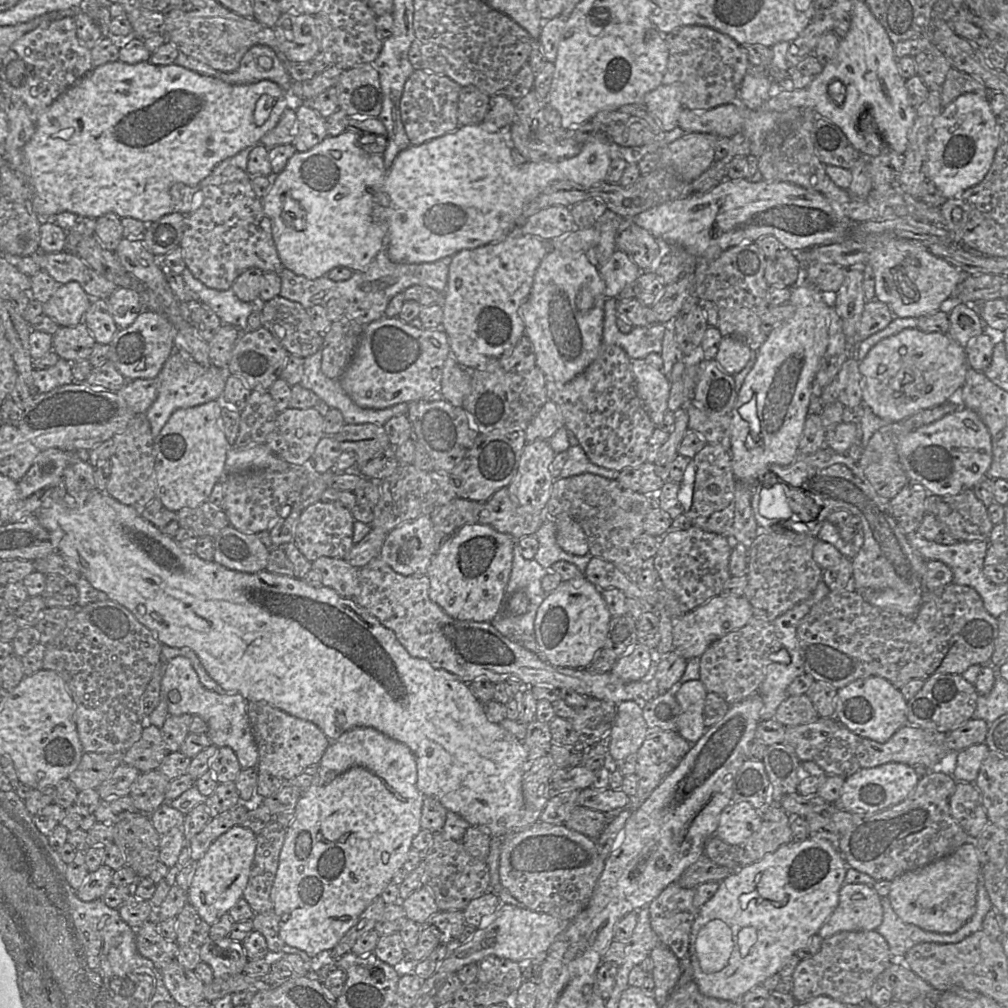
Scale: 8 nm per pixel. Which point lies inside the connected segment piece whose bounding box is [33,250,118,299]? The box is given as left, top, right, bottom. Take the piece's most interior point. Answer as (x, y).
(63, 267)

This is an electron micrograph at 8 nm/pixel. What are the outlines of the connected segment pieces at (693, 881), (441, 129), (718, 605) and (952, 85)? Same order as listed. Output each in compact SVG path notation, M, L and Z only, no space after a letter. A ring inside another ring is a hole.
M703 854L695 863L687 867L675 882L683 888L695 889L702 883L721 882L734 870L736 869L715 864L708 856Z
M415 68L405 83L400 102L401 120L411 145L421 145L459 127L458 100L462 87L445 75Z
M715 596L673 621L673 651L687 661L695 657L700 658L713 642L744 627L752 617L752 607L744 596Z
M952 67L947 73L945 82L941 88L942 108L948 106L958 96L968 92L975 92L987 97L991 95L991 92L979 79Z

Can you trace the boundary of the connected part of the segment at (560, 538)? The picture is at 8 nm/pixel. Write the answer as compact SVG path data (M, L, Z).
M560 514L555 518L557 544L567 553L583 556L589 553L586 534L581 525L568 516Z

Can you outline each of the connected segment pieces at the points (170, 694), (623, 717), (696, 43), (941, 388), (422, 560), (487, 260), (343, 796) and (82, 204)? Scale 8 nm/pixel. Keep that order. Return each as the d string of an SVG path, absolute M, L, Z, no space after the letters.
M176 656L165 664L161 680L160 700L164 700L170 715L198 715L208 724L207 735L217 748L231 748L242 769L256 768L258 749L247 713L246 700L239 693L217 693L206 689L200 682L191 662L184 656Z
M630 700L617 705L616 716L608 734L608 765L623 761L641 747L649 731L643 718L643 705Z
M682 26L663 35L669 47L669 60L662 84L683 84L682 105L690 110L709 110L721 105L734 103L739 100L739 89L750 63L743 45L726 34L707 26Z
M918 328L904 329L880 340L859 364L862 376L862 405L869 406L876 416L886 422L901 422L922 410L957 400L957 395L965 384L968 368L964 348L948 333L923 332Z
M430 515L407 520L388 532L380 550L379 557L395 572L403 576L426 574L426 571L445 536L436 531Z
M597 226L575 229L560 239L544 241L533 235L521 235L520 228L512 231L498 242L474 249L461 250L452 256L449 266L448 283L442 298L443 320L441 328L446 332L451 352L459 364L469 370L483 370L491 358L499 359L504 352L513 348L525 334L521 306L529 296L535 272L542 259L551 251L558 250L567 256L578 256L595 248L600 239Z
M370 727L354 728L331 740L315 779L298 800L271 889L279 935L286 945L299 948L314 958L338 944L402 867L413 838L422 829L420 817L424 797L417 788L415 757L404 743Z
M117 60L93 67L41 114L35 124L33 136L24 146L23 154L28 168L28 178L25 179L25 183L31 191L33 210L42 220L52 220L61 212L72 212L77 216L92 219L97 219L107 213L115 213L119 218L131 217L145 224L157 221L162 216L175 212L176 200L170 194L170 189L174 184L197 186L221 161L236 155L249 146L259 144L260 139L277 125L282 113L291 104L289 93L270 80L235 85L201 75L176 64L154 65L149 60L136 64L127 64Z

